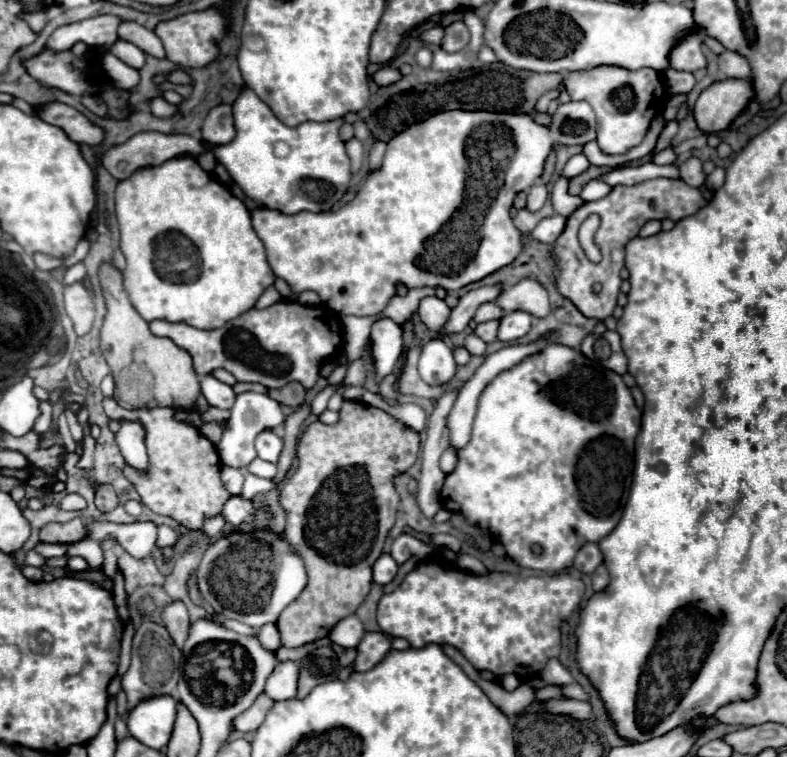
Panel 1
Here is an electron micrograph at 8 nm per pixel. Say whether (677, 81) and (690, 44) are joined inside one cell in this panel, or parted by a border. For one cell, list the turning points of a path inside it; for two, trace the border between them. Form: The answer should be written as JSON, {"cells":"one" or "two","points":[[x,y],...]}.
{"cells":"two","points":[[669,67],[672,67],[674,70],[693,72],[697,74]]}

